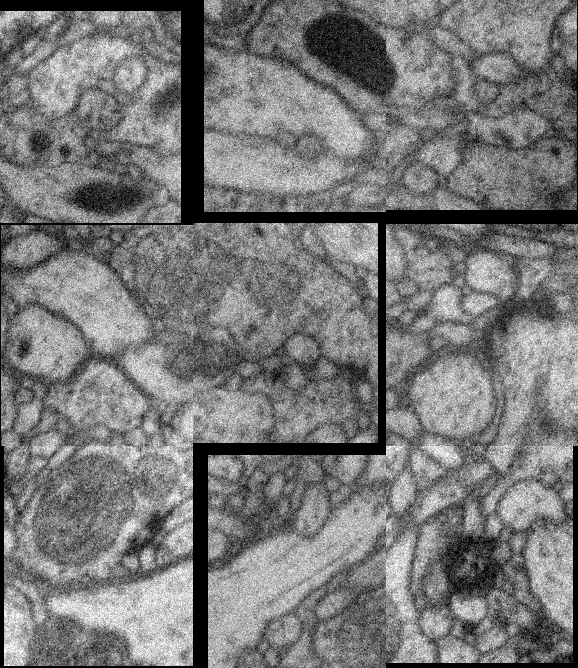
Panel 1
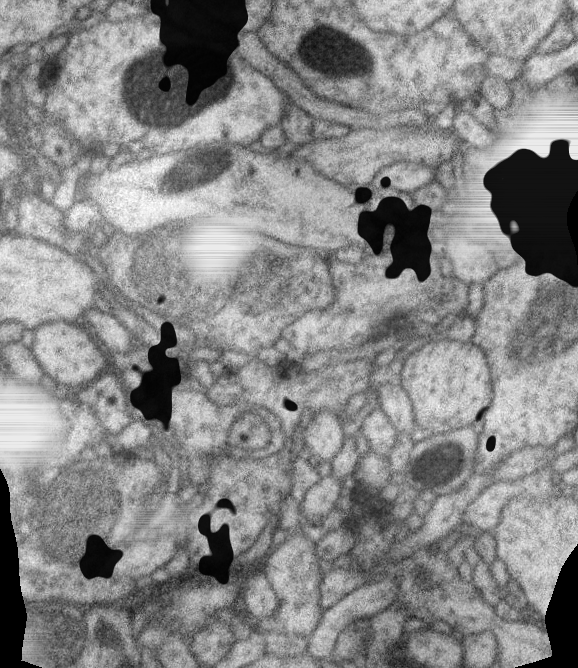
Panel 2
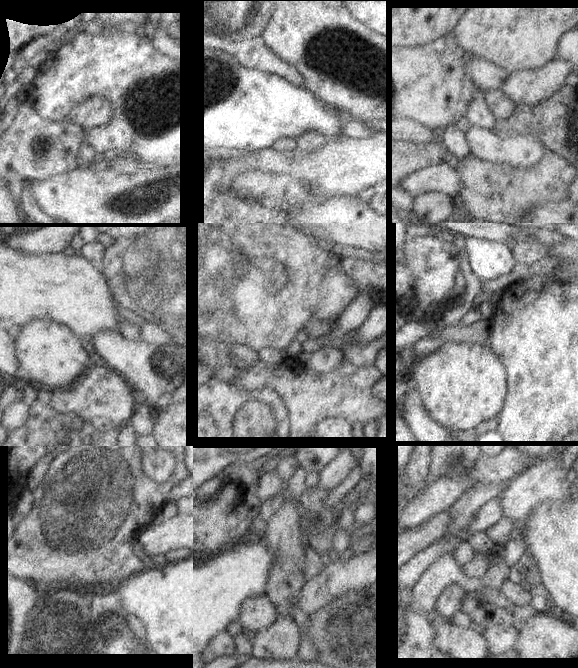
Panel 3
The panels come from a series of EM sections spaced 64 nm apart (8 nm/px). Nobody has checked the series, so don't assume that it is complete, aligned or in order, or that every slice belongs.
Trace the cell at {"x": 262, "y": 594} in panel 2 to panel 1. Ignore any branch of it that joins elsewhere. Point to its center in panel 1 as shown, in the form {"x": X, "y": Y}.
{"x": 282, "y": 634}

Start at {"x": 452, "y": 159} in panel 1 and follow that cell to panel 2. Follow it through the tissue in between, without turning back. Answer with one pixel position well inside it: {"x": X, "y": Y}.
{"x": 406, "y": 177}

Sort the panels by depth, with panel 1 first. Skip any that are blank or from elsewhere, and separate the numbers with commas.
1, 3, 2

